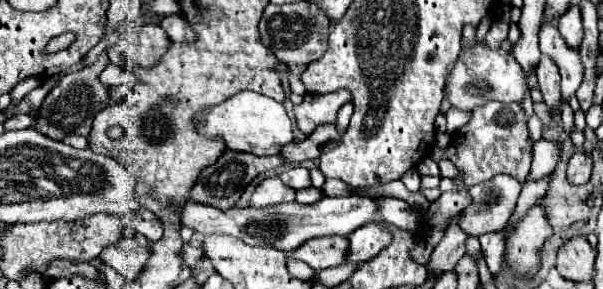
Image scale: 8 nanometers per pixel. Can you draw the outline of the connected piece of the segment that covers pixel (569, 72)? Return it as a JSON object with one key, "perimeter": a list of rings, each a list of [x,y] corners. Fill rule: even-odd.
{"perimeter":[[[550,21],[540,31],[540,51],[558,65],[562,75],[562,101],[568,101],[582,83],[584,65],[578,49],[570,49],[558,33],[558,21]]]}

